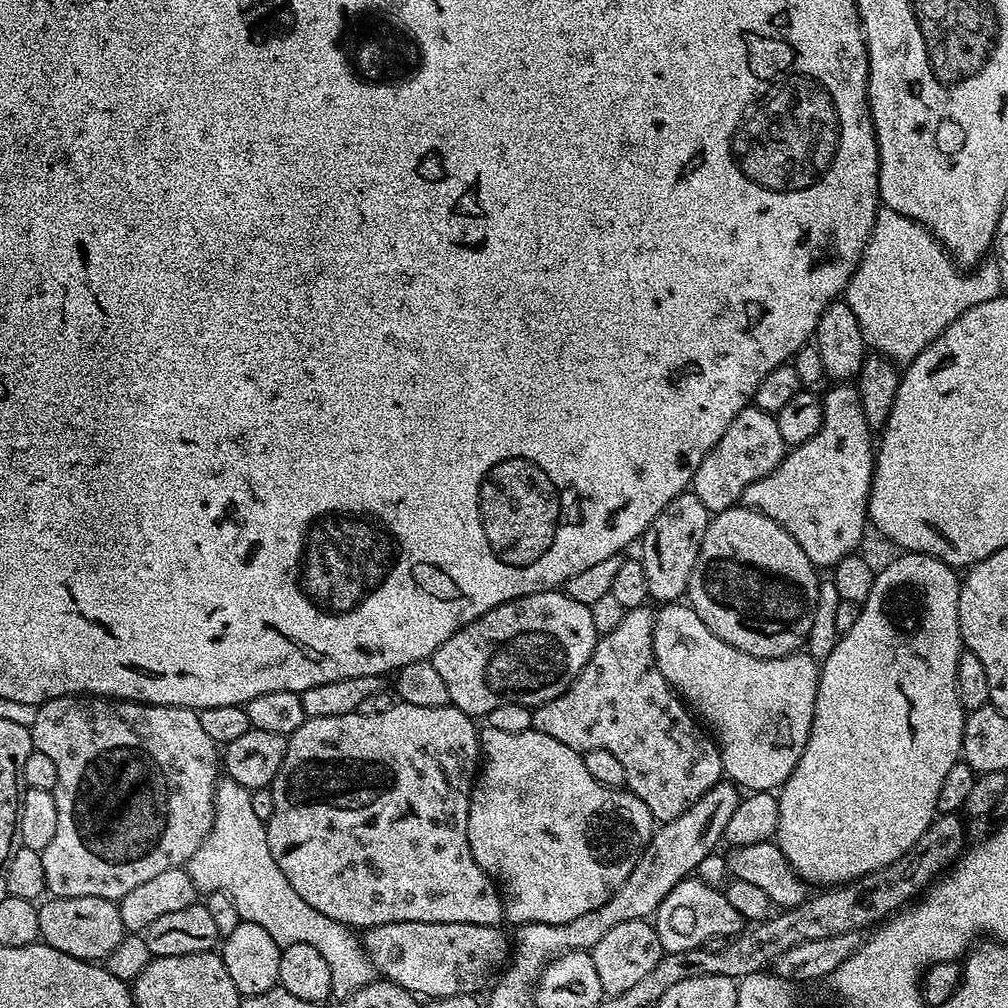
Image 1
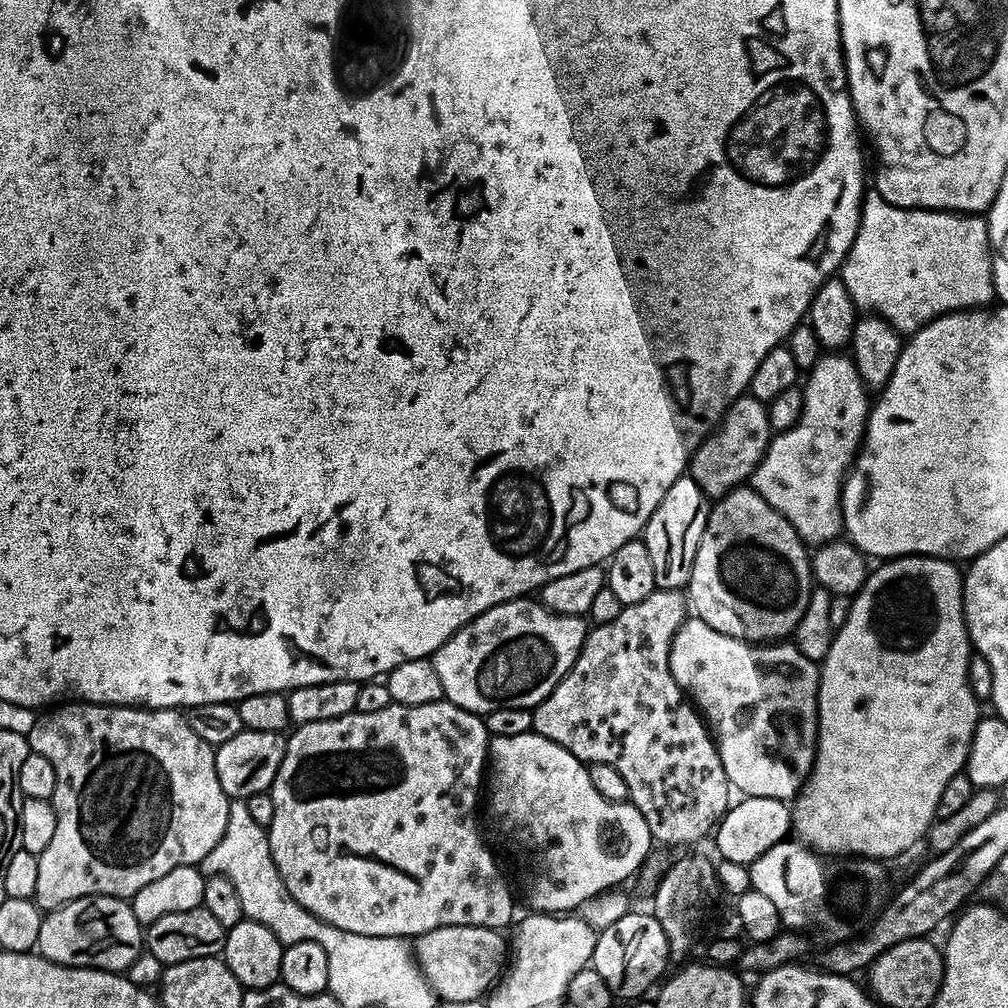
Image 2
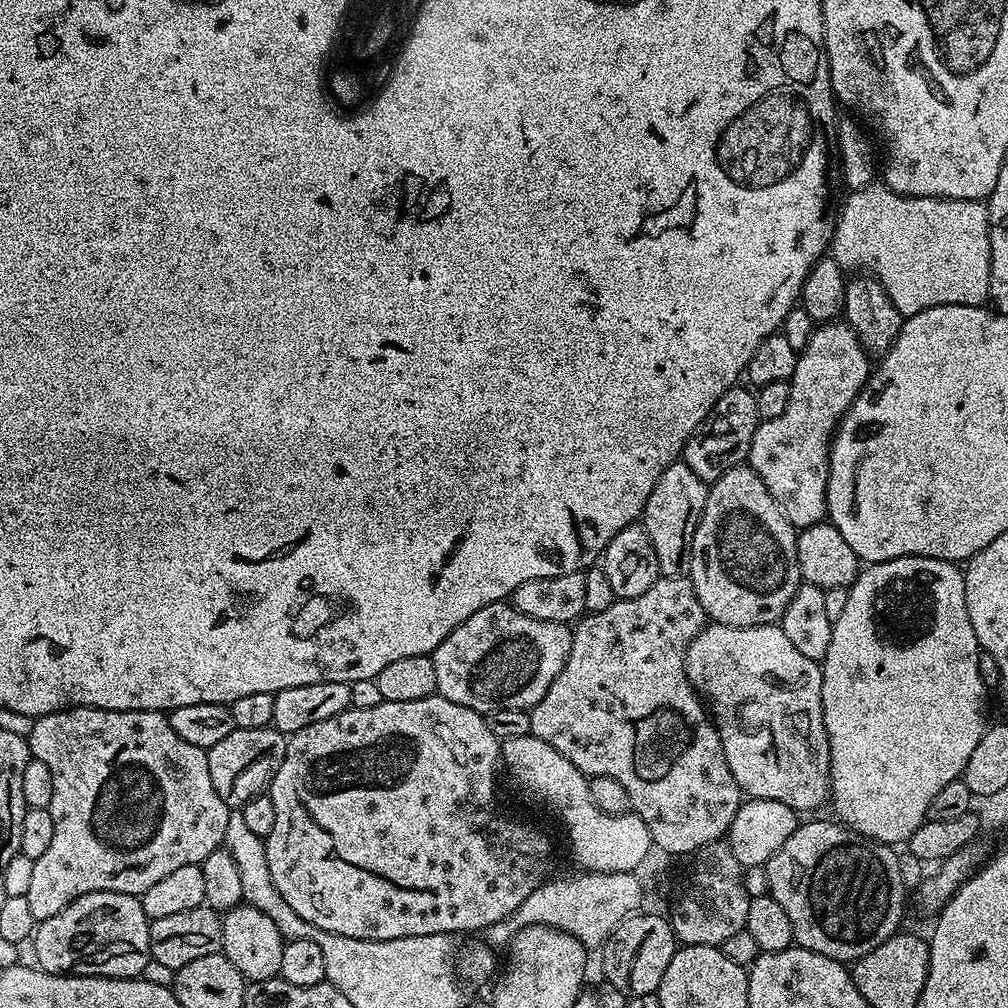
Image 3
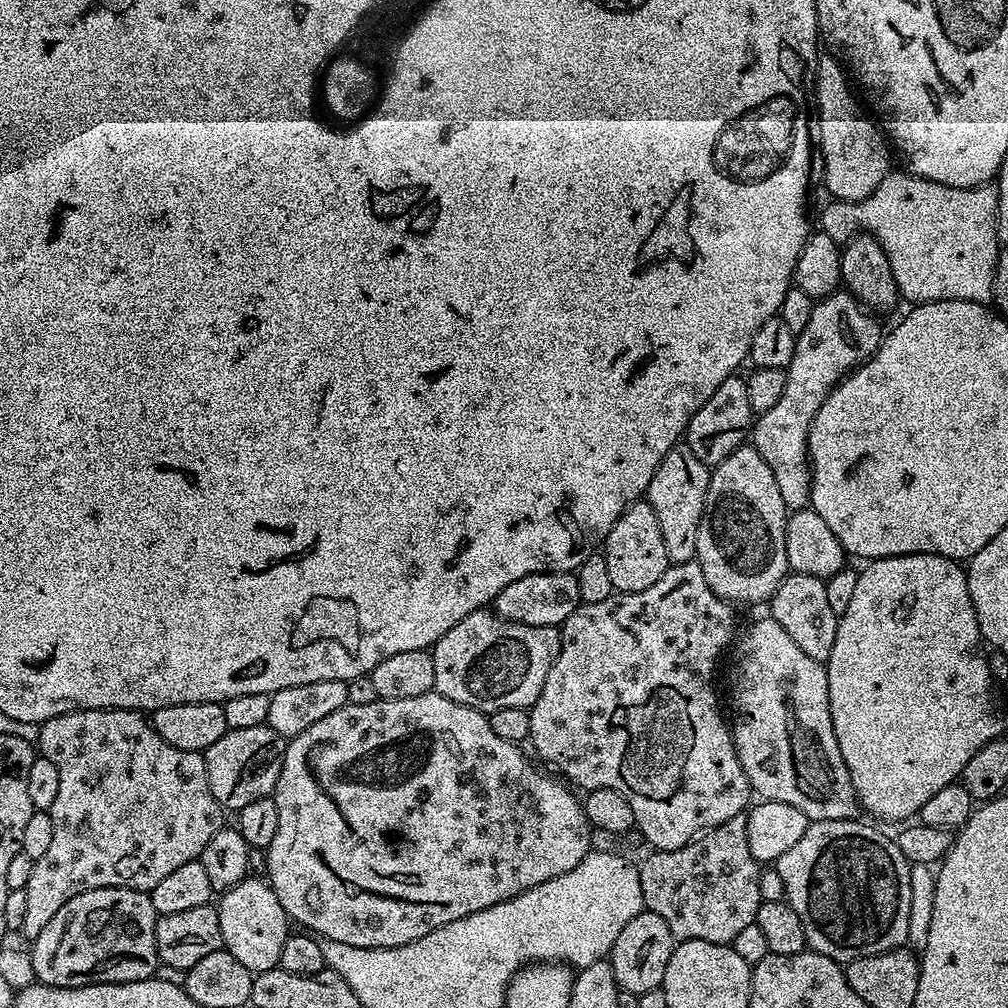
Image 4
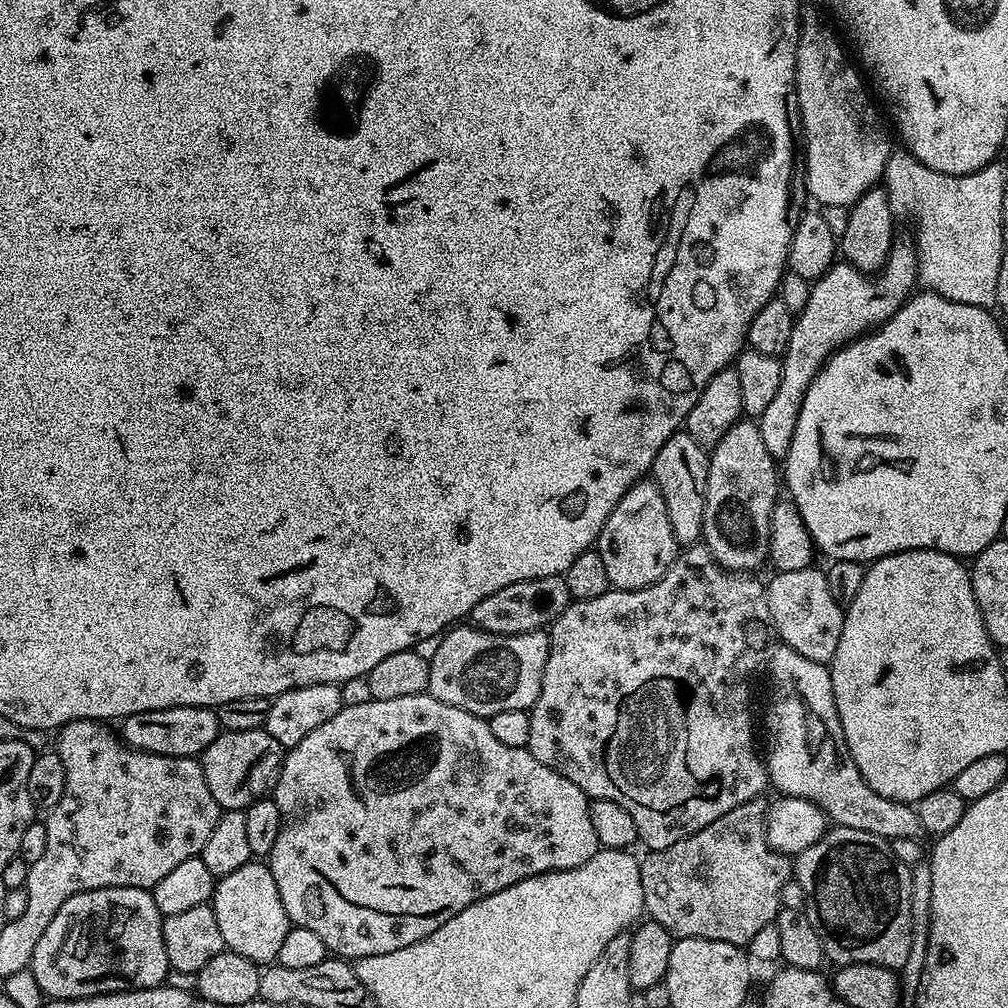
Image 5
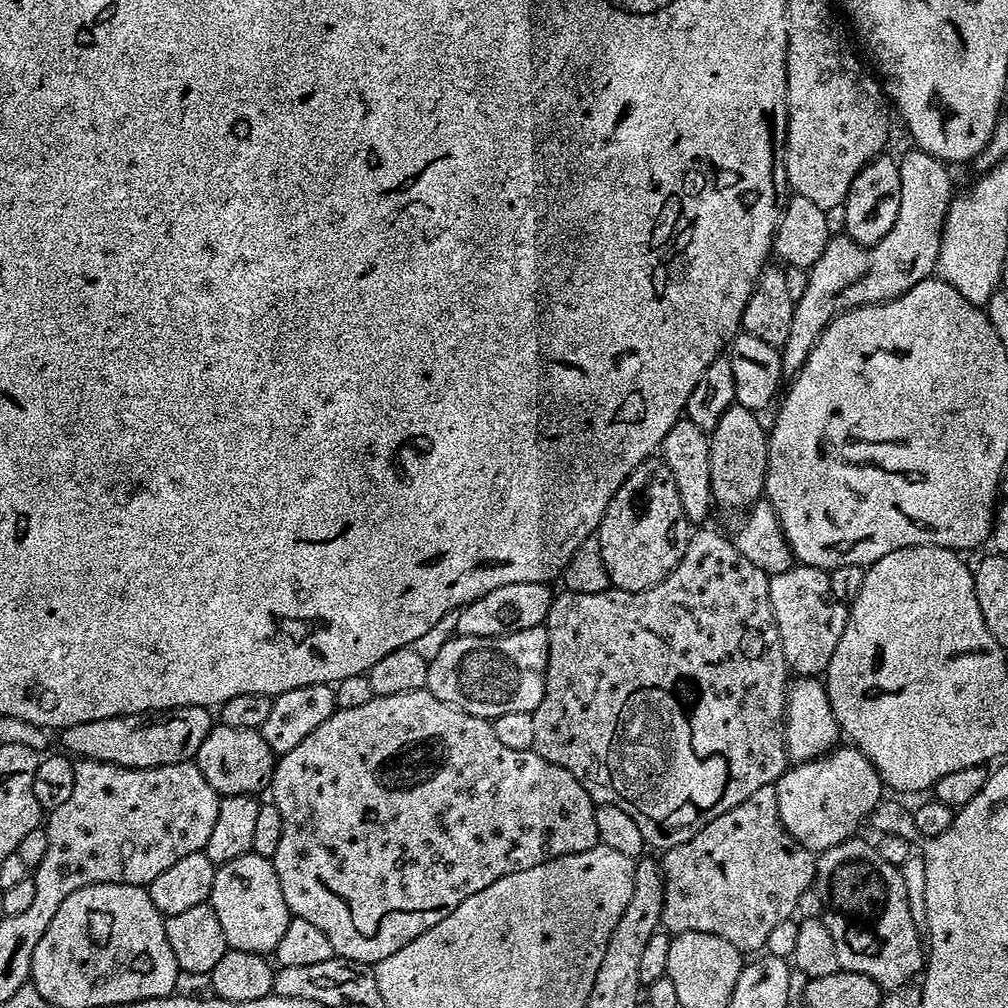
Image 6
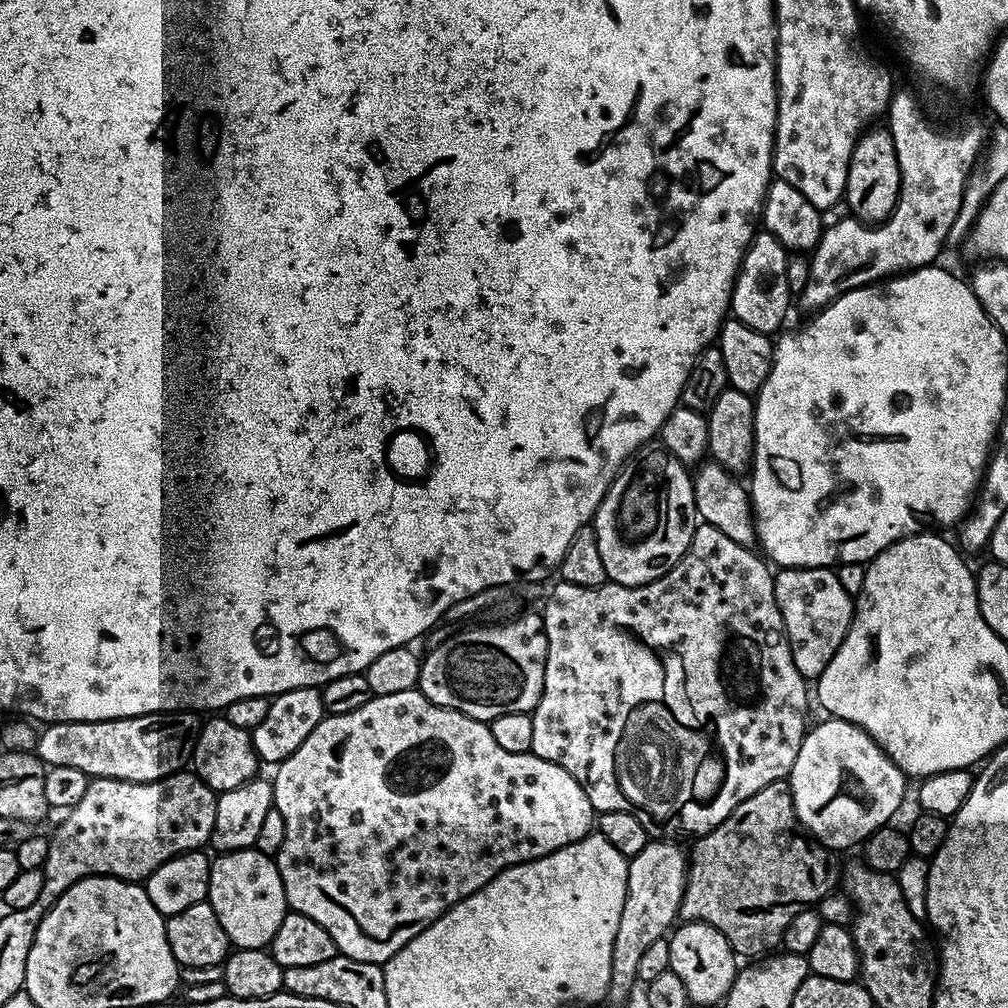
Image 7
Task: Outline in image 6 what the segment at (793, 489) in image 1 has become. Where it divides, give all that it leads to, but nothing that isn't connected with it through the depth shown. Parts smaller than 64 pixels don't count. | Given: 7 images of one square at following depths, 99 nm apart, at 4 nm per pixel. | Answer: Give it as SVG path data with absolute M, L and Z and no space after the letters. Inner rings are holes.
M911 150L904 157L899 157L900 177L902 178L902 206L898 210L898 218L894 226L890 226L890 234L877 244L859 244L851 240L847 234L836 234L829 239L826 250L822 250L822 258L807 269L808 281L802 298L794 301L794 318L790 318L790 335L787 336L783 348L780 349L780 361L784 367L785 377L791 378L799 372L806 362L814 342L826 330L826 326L837 316L851 308L867 304L882 304L893 300L910 286L918 286L918 282L929 279L936 272L936 263L940 253L940 239L944 233L944 219L948 213L948 203L952 200L952 176L949 165L919 150Z

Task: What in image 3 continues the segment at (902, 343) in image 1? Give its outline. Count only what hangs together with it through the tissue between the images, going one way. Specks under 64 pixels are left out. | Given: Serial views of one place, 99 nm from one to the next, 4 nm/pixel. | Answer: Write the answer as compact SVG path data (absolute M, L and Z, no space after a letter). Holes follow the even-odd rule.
M883 182L867 184L865 188L858 188L847 193L844 205L840 208L840 217L834 220L830 255L846 270L859 270L864 274L871 274L879 280L880 285L890 294L894 306L906 318L918 314L922 310L930 310L934 306L950 306L951 304L965 304L966 306L984 306L990 300L990 234L988 233L988 206L979 200L951 200L937 196L903 196L890 190Z

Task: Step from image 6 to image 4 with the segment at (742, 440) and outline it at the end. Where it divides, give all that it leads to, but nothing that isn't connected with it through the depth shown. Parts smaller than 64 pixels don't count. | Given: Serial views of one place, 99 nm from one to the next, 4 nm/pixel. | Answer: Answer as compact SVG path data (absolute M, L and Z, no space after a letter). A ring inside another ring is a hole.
M744 443L741 448L734 450L734 454L715 465L708 478L695 558L696 563L702 566L706 586L710 586L718 598L733 606L771 601L778 586L790 572L786 558L786 526L789 515L790 510L782 502L782 493L778 490L774 473L770 471L770 466L766 466L766 458L762 458L762 454L758 454L751 443Z

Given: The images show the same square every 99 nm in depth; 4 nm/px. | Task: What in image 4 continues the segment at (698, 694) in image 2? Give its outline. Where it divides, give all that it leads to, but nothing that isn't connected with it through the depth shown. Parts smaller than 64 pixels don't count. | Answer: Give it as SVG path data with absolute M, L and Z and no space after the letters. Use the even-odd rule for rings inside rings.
M770 618L754 621L742 636L743 632L734 644L736 665L732 668L730 724L738 762L742 762L742 770L746 770L753 793L802 810L809 822L857 819L862 812L860 800L856 797L854 782L850 782L846 762L842 762L842 750L838 750L838 738L830 718L827 667L821 661L809 658L790 639L790 634Z

